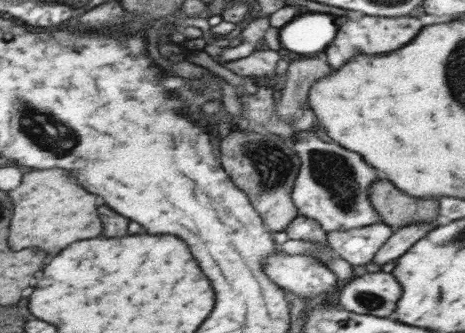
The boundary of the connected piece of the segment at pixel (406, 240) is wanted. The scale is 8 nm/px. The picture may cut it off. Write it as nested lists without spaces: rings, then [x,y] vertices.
[[[436,222],[434,224],[412,223],[408,226],[394,228],[392,236],[380,247],[372,261],[382,266],[400,258],[412,244],[416,244],[422,236],[426,236],[426,232],[434,230],[436,226],[438,226]]]

